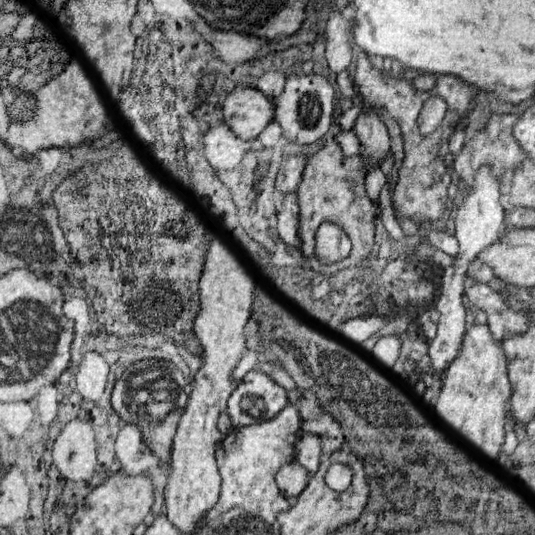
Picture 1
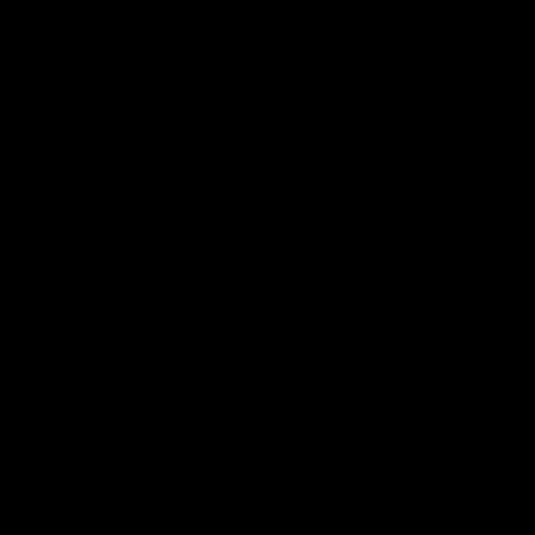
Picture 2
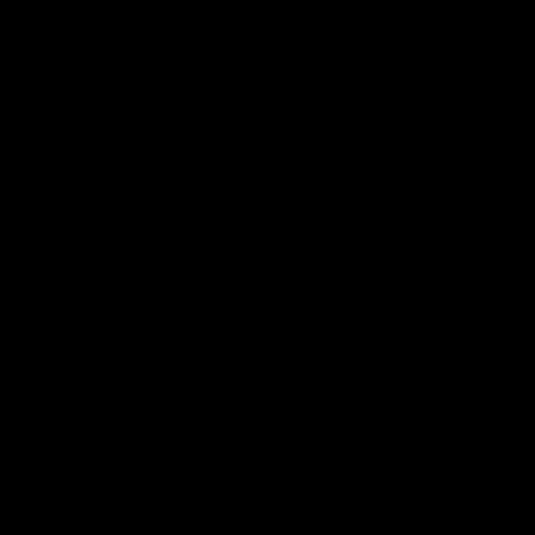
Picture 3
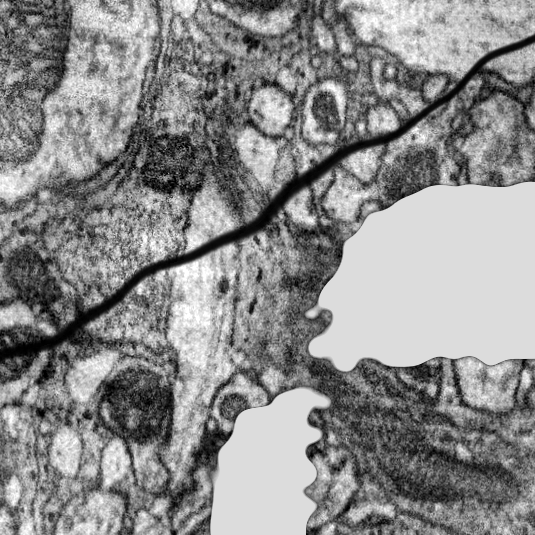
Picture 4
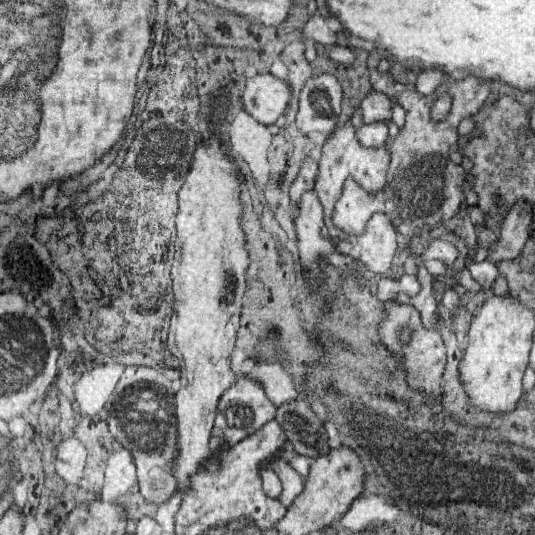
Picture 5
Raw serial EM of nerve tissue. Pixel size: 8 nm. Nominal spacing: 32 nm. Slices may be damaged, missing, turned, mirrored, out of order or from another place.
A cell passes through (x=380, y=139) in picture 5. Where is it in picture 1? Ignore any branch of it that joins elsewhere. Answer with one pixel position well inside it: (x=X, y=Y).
(x=351, y=145)

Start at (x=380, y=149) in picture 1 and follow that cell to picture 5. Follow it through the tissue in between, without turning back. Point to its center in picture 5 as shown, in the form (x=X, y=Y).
(x=376, y=108)

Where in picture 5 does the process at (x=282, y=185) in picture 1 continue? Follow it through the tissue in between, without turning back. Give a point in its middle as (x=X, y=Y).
(x=306, y=181)

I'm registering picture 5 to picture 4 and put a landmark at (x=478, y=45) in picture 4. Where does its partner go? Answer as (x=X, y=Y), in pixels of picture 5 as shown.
(x=473, y=37)

